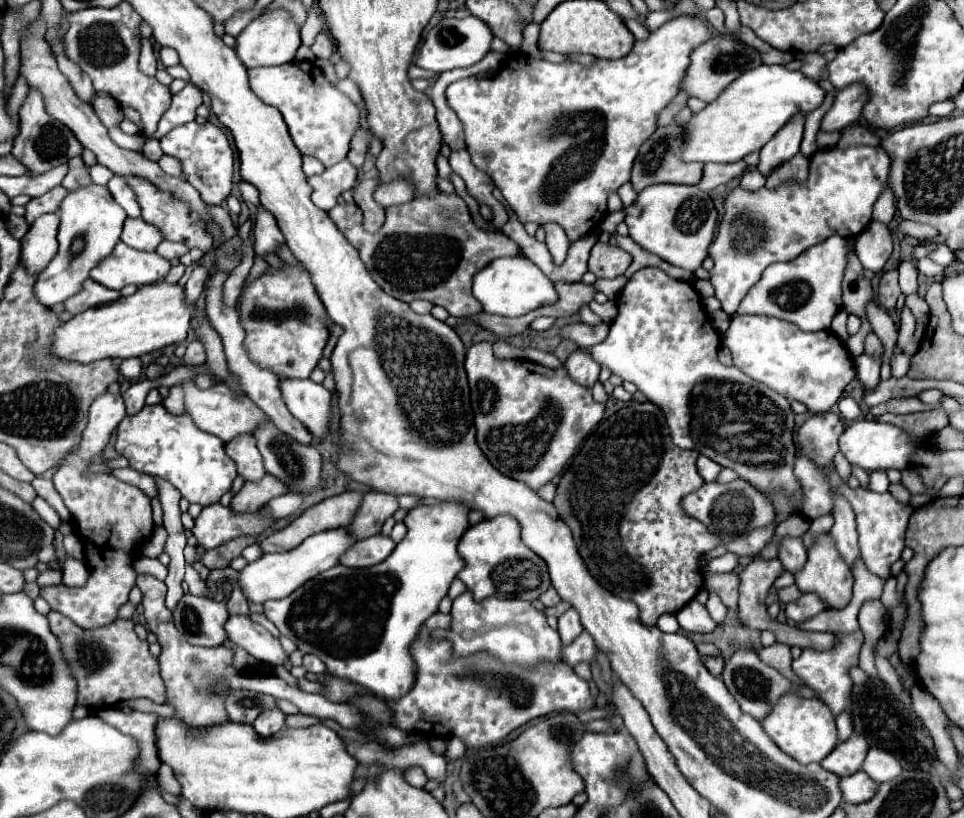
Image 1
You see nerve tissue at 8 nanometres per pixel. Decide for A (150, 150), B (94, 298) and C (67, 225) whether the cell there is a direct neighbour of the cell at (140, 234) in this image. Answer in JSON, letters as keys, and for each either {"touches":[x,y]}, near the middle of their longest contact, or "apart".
{"A":"apart","B":"apart","C":{"touches":[122,228]}}

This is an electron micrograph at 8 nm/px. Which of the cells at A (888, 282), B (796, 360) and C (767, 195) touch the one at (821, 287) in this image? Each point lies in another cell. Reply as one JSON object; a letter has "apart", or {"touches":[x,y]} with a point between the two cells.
{"A":"apart","B":{"touches":[786,320]},"C":{"touches":[785,261]}}

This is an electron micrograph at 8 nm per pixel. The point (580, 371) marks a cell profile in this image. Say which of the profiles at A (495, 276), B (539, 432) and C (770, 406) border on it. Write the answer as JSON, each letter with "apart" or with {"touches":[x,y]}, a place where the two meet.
{"A":"apart","B":{"touches":[574,379]},"C":{"touches":[592,357]}}

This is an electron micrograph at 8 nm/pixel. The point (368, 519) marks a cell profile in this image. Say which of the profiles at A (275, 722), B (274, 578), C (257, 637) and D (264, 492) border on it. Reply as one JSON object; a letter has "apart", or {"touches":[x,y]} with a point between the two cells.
{"A":"apart","B":{"touches":[353,533]},"C":"apart","D":"apart"}

